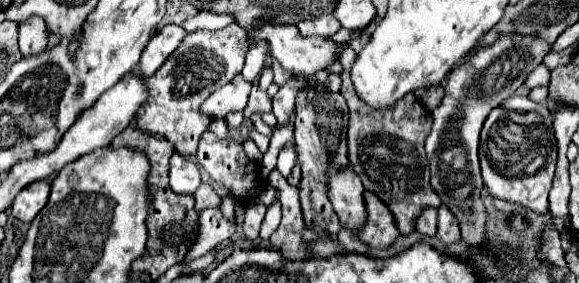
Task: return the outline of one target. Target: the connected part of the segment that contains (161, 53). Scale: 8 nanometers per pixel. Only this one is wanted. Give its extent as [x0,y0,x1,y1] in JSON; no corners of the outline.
[136,25,186,79]

